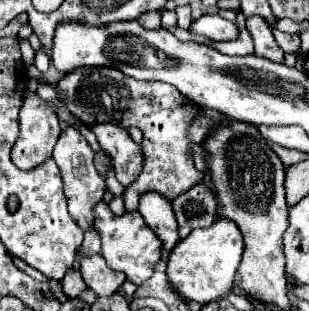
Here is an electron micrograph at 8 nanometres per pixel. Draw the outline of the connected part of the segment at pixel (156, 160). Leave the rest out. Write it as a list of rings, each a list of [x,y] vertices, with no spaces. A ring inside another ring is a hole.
[[[117,69],[105,71],[85,71],[87,77],[81,77],[81,91],[85,93],[61,93],[61,81],[57,83],[57,93],[67,109],[87,125],[95,123],[119,123],[123,127],[139,127],[143,131],[141,149],[145,155],[145,165],[141,175],[125,189],[123,199],[127,211],[137,209],[139,195],[145,191],[157,191],[167,199],[177,197],[179,193],[191,189],[195,183],[203,181],[203,173],[197,173],[193,161],[187,157],[191,149],[191,139],[187,137],[187,127],[191,119],[197,115],[195,103],[177,93],[177,89],[167,83],[155,81],[135,81],[125,77]],[[107,75],[107,77],[103,77]]]

